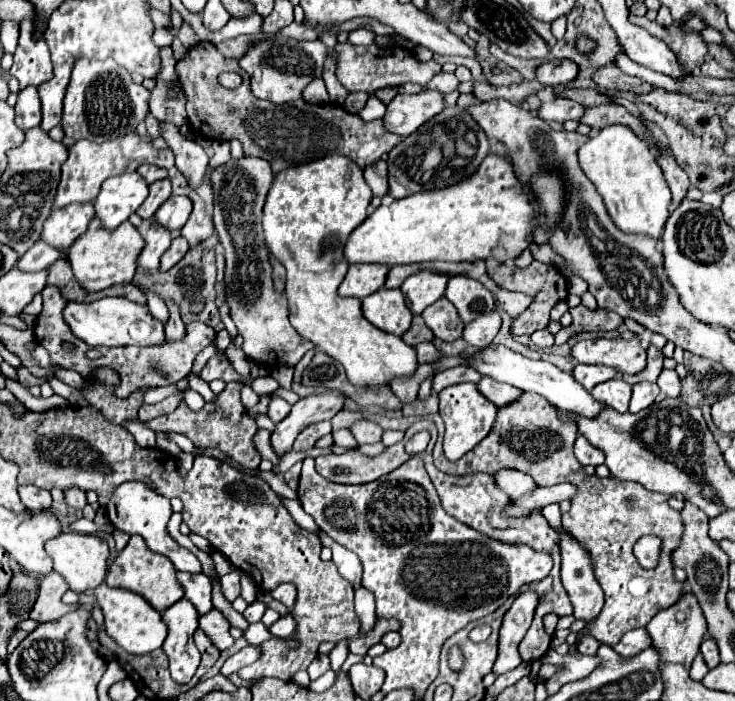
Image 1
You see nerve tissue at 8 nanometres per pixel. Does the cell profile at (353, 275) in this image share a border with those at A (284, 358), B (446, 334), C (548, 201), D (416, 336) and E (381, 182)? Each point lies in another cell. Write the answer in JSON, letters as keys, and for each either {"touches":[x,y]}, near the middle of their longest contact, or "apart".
{"A":"apart","B":"apart","C":{"touches":[370,263]},"D":"apart","E":"apart"}

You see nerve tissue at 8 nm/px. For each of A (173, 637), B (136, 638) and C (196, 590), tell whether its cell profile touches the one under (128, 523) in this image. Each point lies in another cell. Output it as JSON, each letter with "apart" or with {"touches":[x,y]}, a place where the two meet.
{"A":"apart","B":"apart","C":{"touches":[188,573]}}

